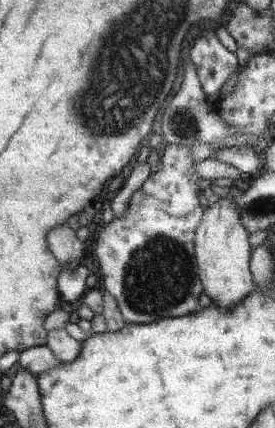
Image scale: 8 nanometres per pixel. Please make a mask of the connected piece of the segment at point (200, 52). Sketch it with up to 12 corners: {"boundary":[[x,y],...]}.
{"boundary":[[212,30],[203,32],[190,60],[206,96],[239,68]]}

